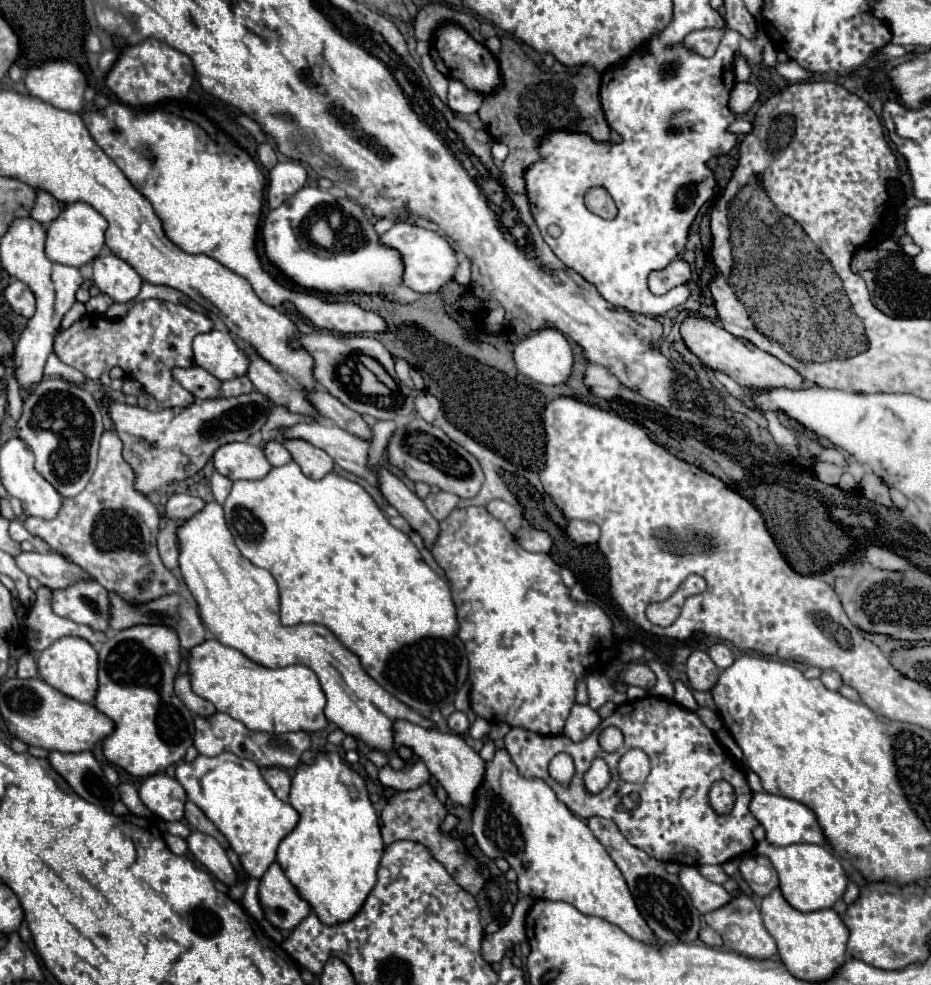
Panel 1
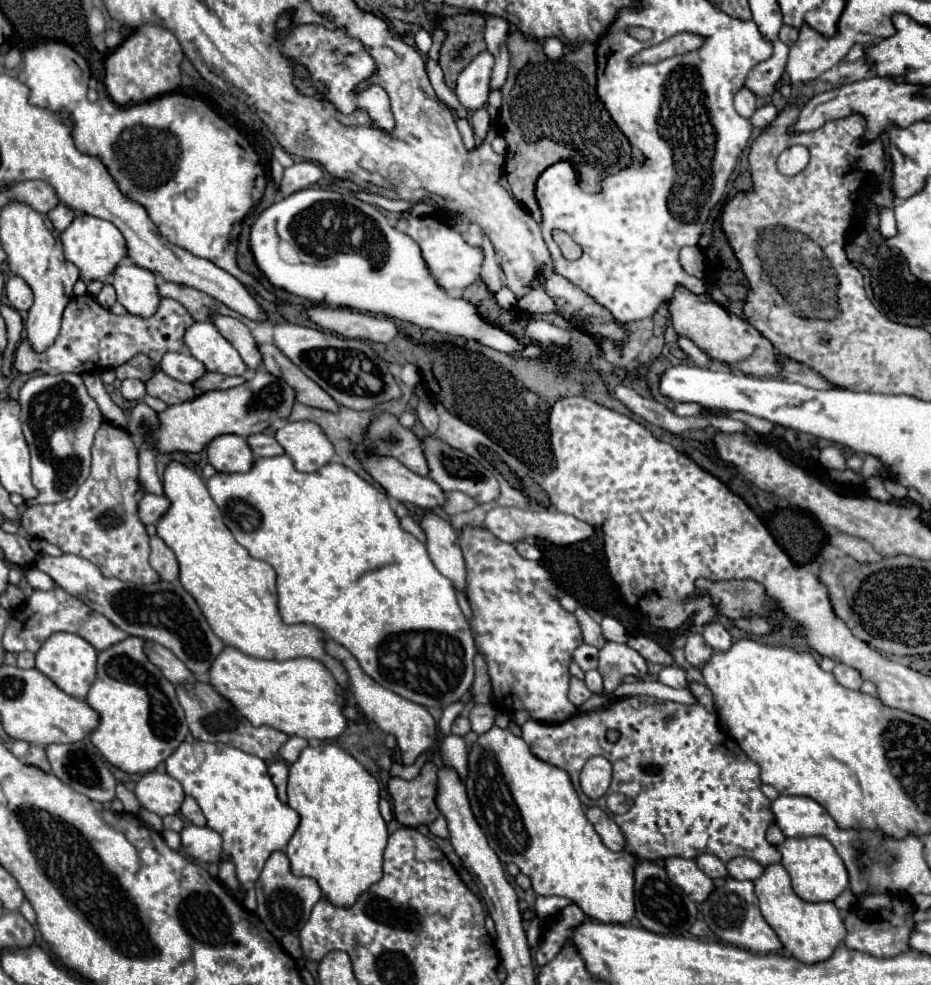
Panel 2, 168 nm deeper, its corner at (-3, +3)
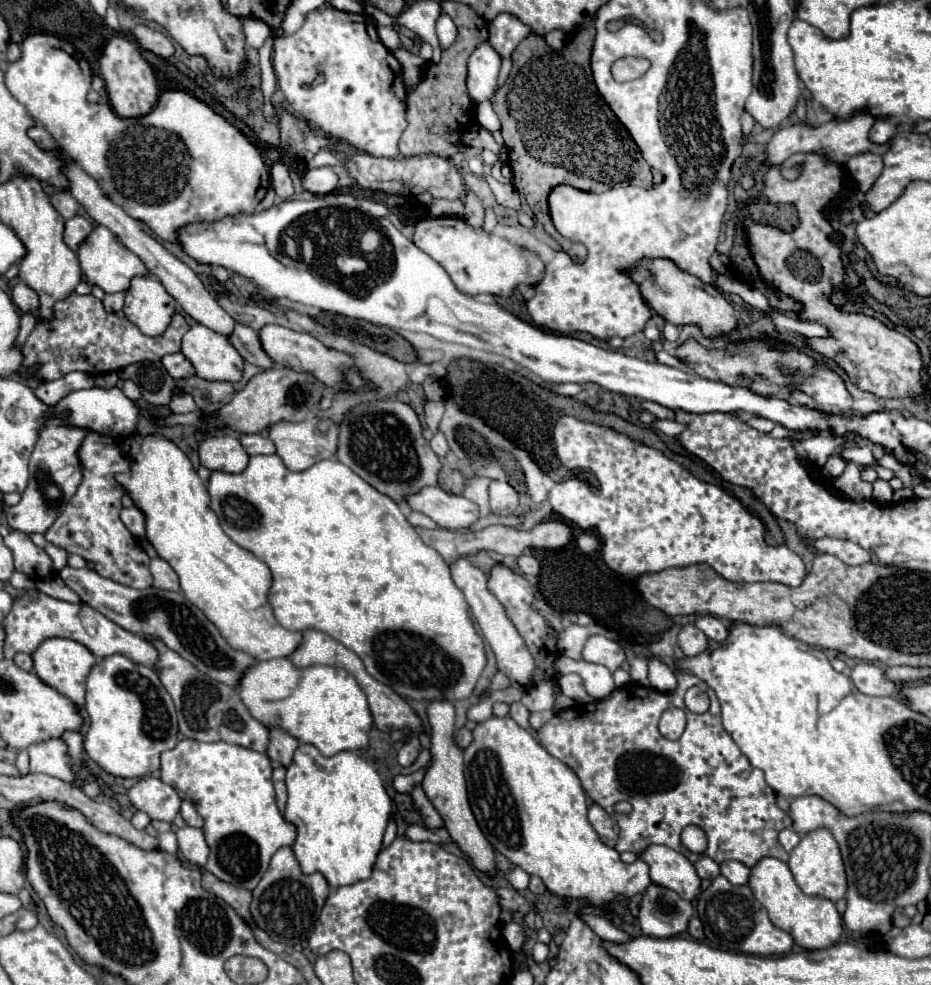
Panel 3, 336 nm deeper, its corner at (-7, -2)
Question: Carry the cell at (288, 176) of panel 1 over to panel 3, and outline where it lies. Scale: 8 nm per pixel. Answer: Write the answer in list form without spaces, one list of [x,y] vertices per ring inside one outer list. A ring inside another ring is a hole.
[[[318,167],[302,177],[302,187],[316,195],[332,193],[336,191],[336,185],[338,185],[338,175],[332,171],[332,167]]]

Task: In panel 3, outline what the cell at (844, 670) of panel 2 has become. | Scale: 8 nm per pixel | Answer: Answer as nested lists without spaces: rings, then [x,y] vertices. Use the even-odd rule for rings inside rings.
[[[874,663],[854,665],[850,671],[850,677],[852,677],[854,685],[858,687],[858,691],[862,691],[864,695],[884,697],[884,695],[896,695],[900,689],[894,681],[890,681],[886,677],[884,667],[878,667]]]

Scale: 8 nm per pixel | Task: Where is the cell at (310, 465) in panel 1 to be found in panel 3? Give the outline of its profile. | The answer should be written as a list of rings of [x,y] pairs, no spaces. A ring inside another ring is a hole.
[[[310,417],[304,421],[280,421],[268,427],[268,437],[276,445],[276,455],[284,461],[290,471],[304,471],[318,459],[332,459],[338,445],[338,427],[330,419]]]

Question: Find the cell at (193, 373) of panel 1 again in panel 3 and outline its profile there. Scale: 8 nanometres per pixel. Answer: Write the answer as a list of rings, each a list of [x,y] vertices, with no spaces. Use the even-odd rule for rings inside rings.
[[[182,353],[164,355],[164,357],[162,357],[162,365],[166,367],[166,371],[168,371],[174,379],[184,379],[184,377],[194,375],[194,367],[190,365],[190,361],[188,361]]]

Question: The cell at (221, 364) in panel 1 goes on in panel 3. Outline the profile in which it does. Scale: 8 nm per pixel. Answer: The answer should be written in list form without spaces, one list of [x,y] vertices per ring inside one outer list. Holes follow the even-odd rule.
[[[196,323],[182,337],[182,355],[192,363],[196,375],[206,381],[230,381],[242,379],[244,359],[234,351],[230,341]]]

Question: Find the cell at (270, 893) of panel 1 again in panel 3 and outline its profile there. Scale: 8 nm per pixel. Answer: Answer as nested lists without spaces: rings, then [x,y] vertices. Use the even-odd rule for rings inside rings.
[[[282,847],[274,853],[268,871],[252,891],[250,913],[256,925],[262,931],[266,931],[274,941],[284,945],[296,945],[312,935],[318,915],[328,897],[328,891],[330,885],[322,873],[304,875],[292,853],[292,847]]]

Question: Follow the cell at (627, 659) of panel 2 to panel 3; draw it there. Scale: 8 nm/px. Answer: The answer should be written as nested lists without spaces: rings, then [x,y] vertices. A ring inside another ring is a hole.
[[[590,635],[584,649],[582,659],[590,663],[600,663],[610,671],[616,671],[622,663],[626,663],[626,655],[620,645],[604,635]]]

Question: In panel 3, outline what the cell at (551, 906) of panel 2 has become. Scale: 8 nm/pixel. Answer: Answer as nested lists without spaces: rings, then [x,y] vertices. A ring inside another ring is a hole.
[[[590,913],[590,915],[584,915],[584,921],[592,927],[592,931],[598,935],[598,937],[602,937],[604,941],[610,941],[610,943],[628,943],[632,937],[628,935],[628,933],[624,933],[622,929],[618,929],[618,927],[614,927],[612,923],[608,923],[604,917],[600,917],[600,915],[594,915],[594,913]]]

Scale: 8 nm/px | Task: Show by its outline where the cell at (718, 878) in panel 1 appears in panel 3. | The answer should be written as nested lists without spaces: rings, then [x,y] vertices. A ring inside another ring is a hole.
[[[702,857],[700,861],[694,863],[694,869],[698,873],[700,879],[714,879],[720,875],[720,869],[718,869],[718,863],[712,861],[710,857]]]

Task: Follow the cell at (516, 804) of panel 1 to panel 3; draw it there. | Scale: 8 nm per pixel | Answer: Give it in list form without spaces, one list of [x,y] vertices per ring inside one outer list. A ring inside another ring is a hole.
[[[510,715],[496,717],[478,723],[472,731],[474,741],[464,751],[464,777],[468,787],[468,801],[472,813],[490,841],[494,851],[502,853],[514,865],[522,867],[528,875],[538,875],[548,891],[560,899],[580,899],[586,897],[594,907],[606,907],[618,893],[634,897],[646,891],[650,881],[648,867],[640,859],[626,865],[620,861],[616,849],[604,845],[598,833],[592,829],[586,811],[586,797],[578,775],[552,757],[530,731],[522,729]]]

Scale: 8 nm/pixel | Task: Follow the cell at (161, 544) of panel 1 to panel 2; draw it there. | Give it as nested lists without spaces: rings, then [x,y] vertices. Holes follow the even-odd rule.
[[[152,536],[150,538],[150,566],[160,574],[162,580],[176,580],[178,578],[178,560],[174,556],[174,552],[162,542],[160,536]]]

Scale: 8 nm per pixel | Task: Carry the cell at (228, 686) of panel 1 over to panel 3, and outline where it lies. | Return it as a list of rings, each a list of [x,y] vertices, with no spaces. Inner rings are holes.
[[[288,659],[260,661],[246,671],[246,679],[240,683],[240,697],[262,725],[278,719],[278,727],[290,731],[300,743],[318,747],[324,757],[368,747],[368,733],[374,725],[372,713],[364,691],[344,669],[324,665],[296,669]]]

